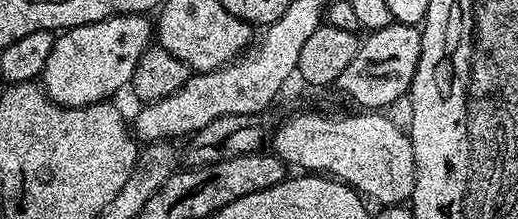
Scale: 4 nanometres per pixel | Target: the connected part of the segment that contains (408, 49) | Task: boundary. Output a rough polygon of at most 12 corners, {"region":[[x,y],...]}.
{"region":[[422,31],[370,33],[337,81],[363,110],[406,97]]}

